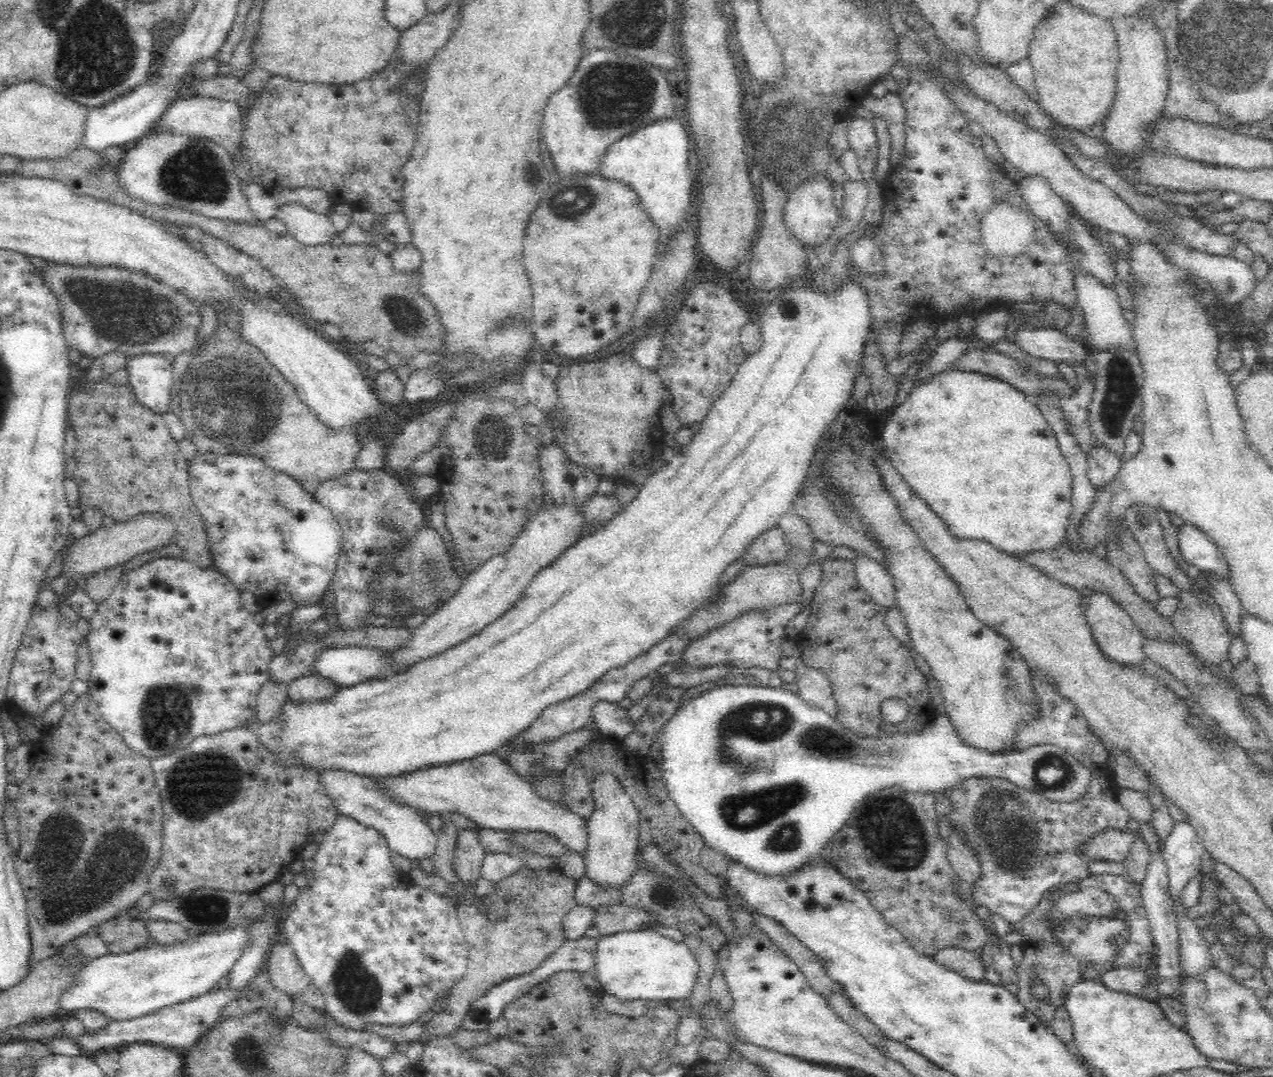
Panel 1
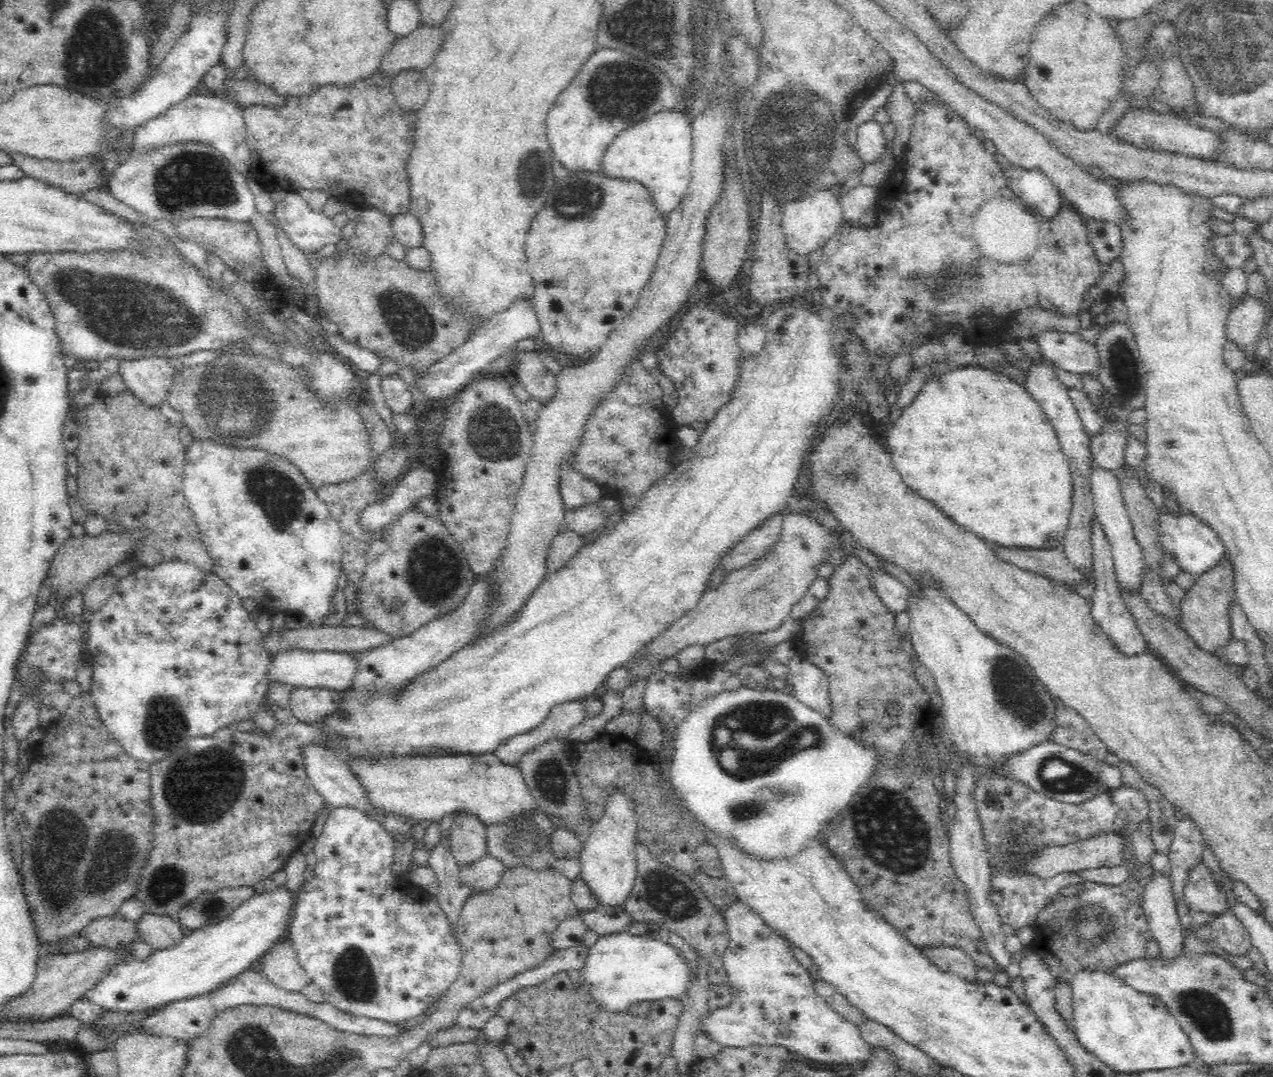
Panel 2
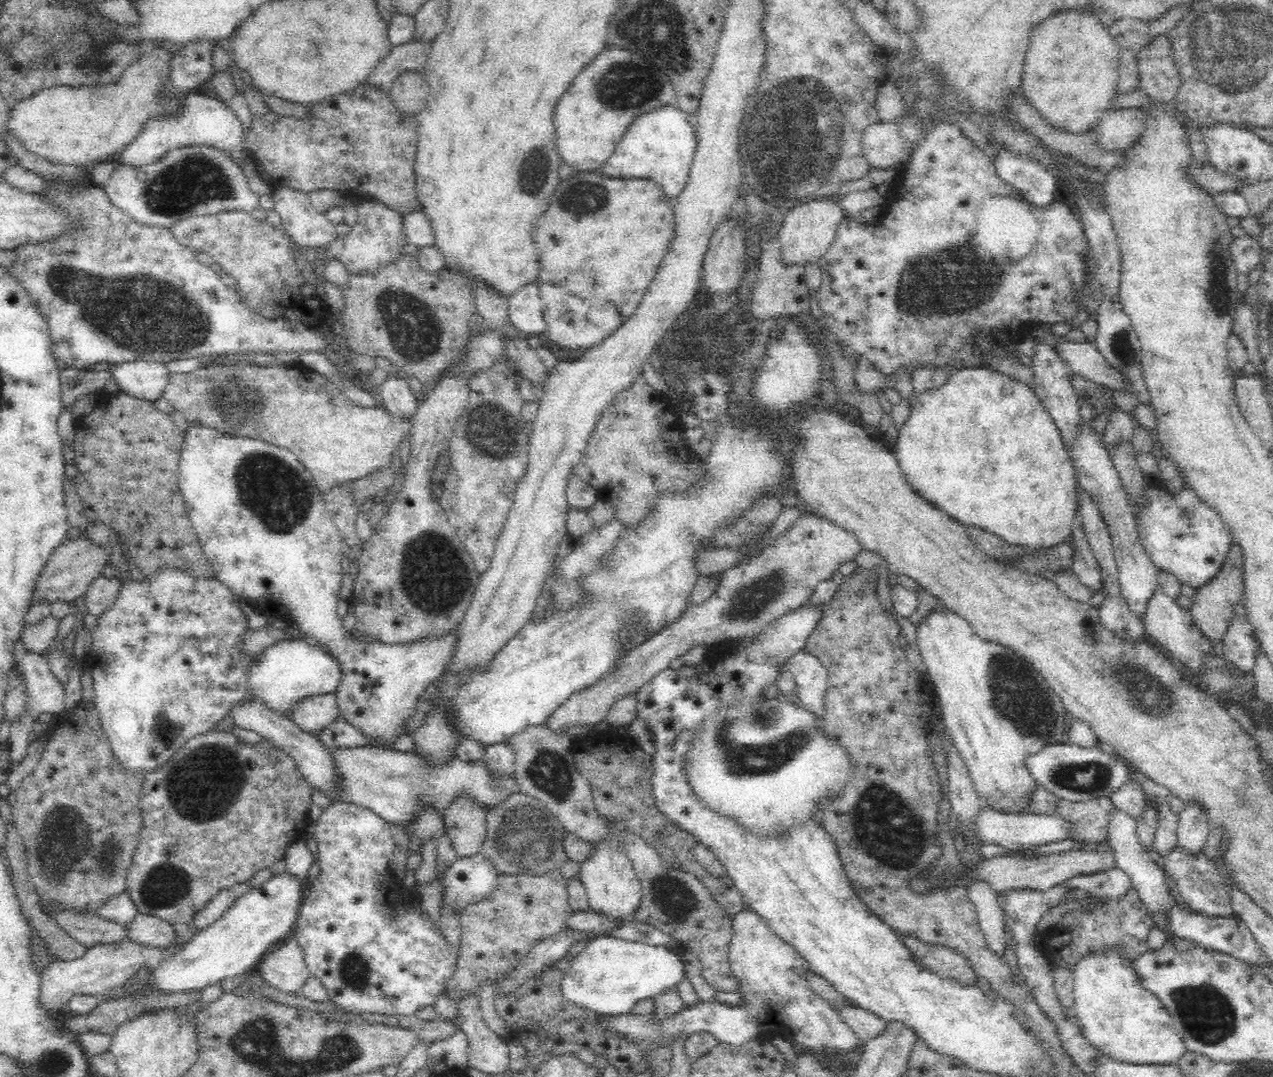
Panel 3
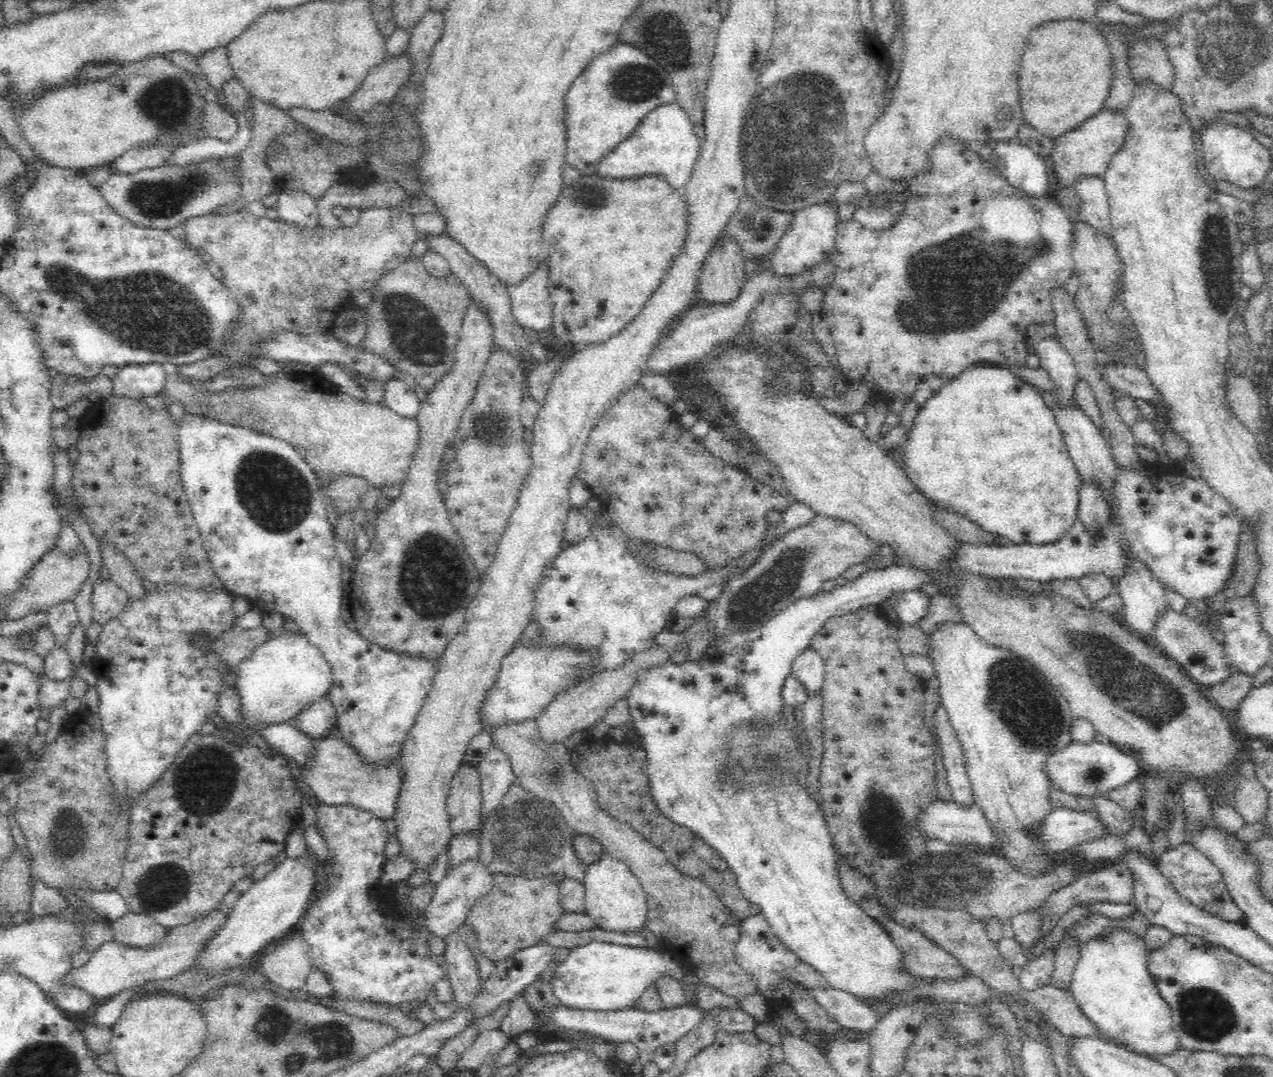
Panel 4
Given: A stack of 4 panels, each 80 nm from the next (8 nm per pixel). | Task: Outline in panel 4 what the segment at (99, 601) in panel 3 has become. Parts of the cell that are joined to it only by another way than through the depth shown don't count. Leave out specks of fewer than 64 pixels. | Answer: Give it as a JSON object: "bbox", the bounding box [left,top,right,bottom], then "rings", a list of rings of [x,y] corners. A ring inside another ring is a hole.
{"bbox":[90,576,127,624],"rings":[[[109,576],[97,579],[90,596],[93,620],[102,624],[122,608],[127,596],[127,592]]]}

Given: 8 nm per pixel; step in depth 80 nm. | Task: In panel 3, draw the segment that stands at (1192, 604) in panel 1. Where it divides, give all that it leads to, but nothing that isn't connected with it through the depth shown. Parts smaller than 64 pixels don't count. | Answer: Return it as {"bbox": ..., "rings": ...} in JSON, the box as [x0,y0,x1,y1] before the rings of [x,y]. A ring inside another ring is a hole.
{"bbox":[1191,546,1242,649],"rings":[[[1230,546],[1220,568],[1204,583],[1195,589],[1194,604],[1191,610],[1191,619],[1201,636],[1213,649],[1219,647],[1230,628],[1230,620],[1234,615],[1234,608],[1242,594],[1241,589],[1241,556],[1237,547]]]}

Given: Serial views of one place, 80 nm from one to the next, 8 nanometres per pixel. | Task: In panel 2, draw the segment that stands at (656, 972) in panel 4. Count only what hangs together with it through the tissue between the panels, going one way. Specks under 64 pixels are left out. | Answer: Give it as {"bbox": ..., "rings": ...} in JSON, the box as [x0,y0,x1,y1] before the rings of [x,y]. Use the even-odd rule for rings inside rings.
{"bbox":[573,931,692,1011],"rings":[[[628,931],[600,935],[590,947],[586,968],[573,977],[582,992],[598,999],[609,1011],[624,1011],[637,1000],[680,998],[688,992],[692,963],[676,946],[658,938]]]}

